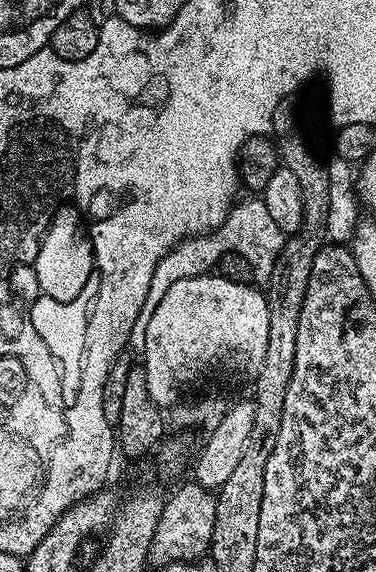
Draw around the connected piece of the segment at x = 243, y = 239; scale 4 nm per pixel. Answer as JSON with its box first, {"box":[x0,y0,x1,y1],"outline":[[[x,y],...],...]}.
{"box":[129,197,286,355],"outline":[[[252,197],[250,201],[241,200],[237,202],[228,212],[226,221],[211,232],[202,235],[189,236],[182,242],[176,244],[160,259],[151,275],[150,290],[147,293],[146,301],[139,310],[138,319],[131,329],[129,348],[135,350],[136,354],[142,355],[146,347],[147,326],[150,325],[158,304],[166,297],[166,290],[170,289],[177,281],[189,279],[211,272],[220,261],[221,257],[228,252],[238,253],[249,262],[253,280],[260,285],[266,285],[270,274],[274,271],[274,262],[277,261],[279,253],[284,248],[286,233],[278,228],[266,205],[261,198]]]}

